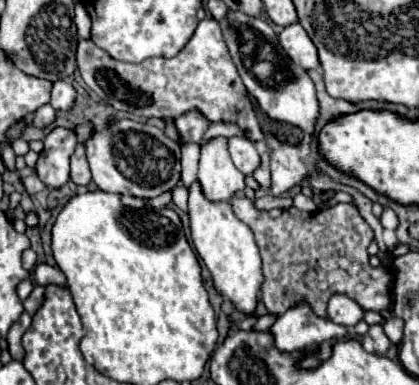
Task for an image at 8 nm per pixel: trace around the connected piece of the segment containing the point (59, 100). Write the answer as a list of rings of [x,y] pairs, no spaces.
[[[66,80],[54,82],[52,96],[50,96],[52,108],[56,108],[56,110],[68,110],[68,108],[74,106],[74,100],[76,100],[76,92],[74,92],[74,88],[72,88],[70,82],[66,82]]]

